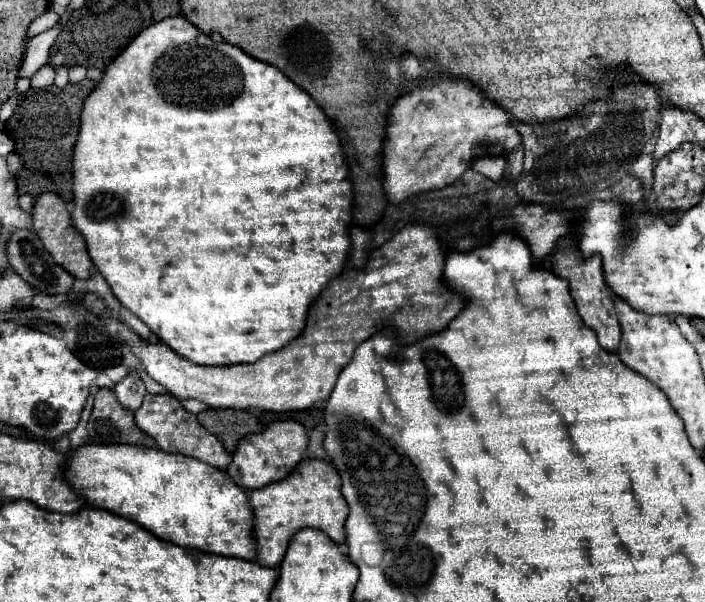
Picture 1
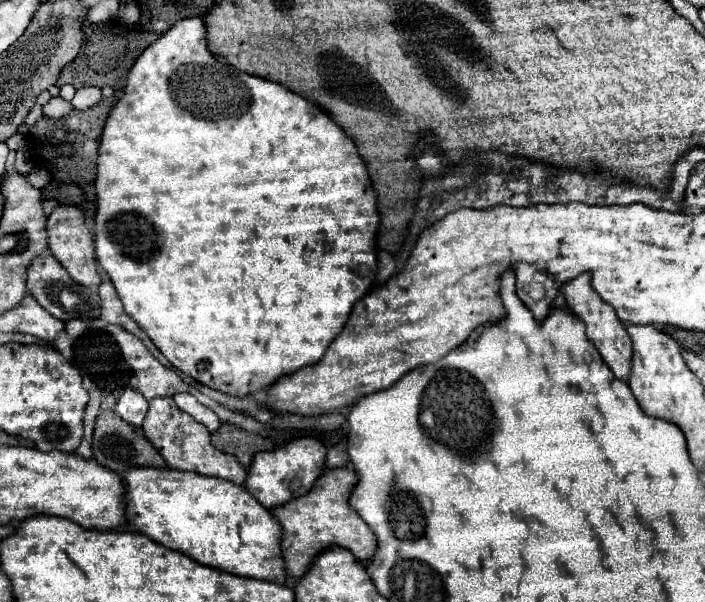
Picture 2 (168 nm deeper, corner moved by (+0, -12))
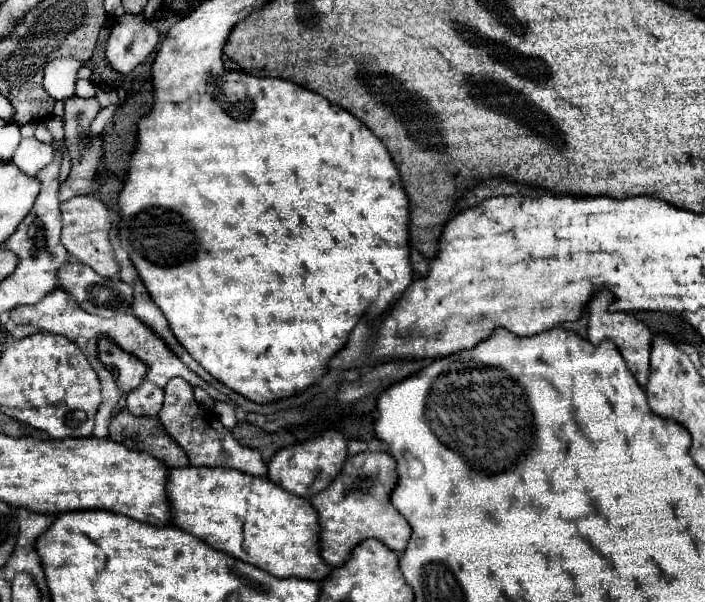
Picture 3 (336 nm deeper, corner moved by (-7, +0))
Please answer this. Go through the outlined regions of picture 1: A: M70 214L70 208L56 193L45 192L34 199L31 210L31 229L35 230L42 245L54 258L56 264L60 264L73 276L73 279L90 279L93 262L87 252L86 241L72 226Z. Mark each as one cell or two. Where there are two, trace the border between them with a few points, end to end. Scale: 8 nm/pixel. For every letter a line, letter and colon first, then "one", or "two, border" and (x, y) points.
A: one

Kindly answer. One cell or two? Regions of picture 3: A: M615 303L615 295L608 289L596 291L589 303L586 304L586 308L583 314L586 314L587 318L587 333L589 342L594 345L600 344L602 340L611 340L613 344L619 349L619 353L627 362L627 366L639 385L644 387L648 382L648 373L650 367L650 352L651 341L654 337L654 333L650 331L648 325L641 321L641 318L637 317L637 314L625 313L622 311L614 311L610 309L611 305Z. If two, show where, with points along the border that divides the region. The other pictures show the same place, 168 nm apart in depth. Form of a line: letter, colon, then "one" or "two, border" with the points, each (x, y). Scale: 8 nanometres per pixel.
A: one

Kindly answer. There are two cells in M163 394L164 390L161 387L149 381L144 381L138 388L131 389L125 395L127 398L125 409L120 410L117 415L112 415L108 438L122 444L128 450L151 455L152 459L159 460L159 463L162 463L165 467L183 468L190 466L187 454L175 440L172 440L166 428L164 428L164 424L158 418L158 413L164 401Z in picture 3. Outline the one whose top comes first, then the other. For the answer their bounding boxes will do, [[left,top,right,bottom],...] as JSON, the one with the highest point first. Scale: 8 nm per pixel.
[[126,381,164,417],[108,410,190,468]]

